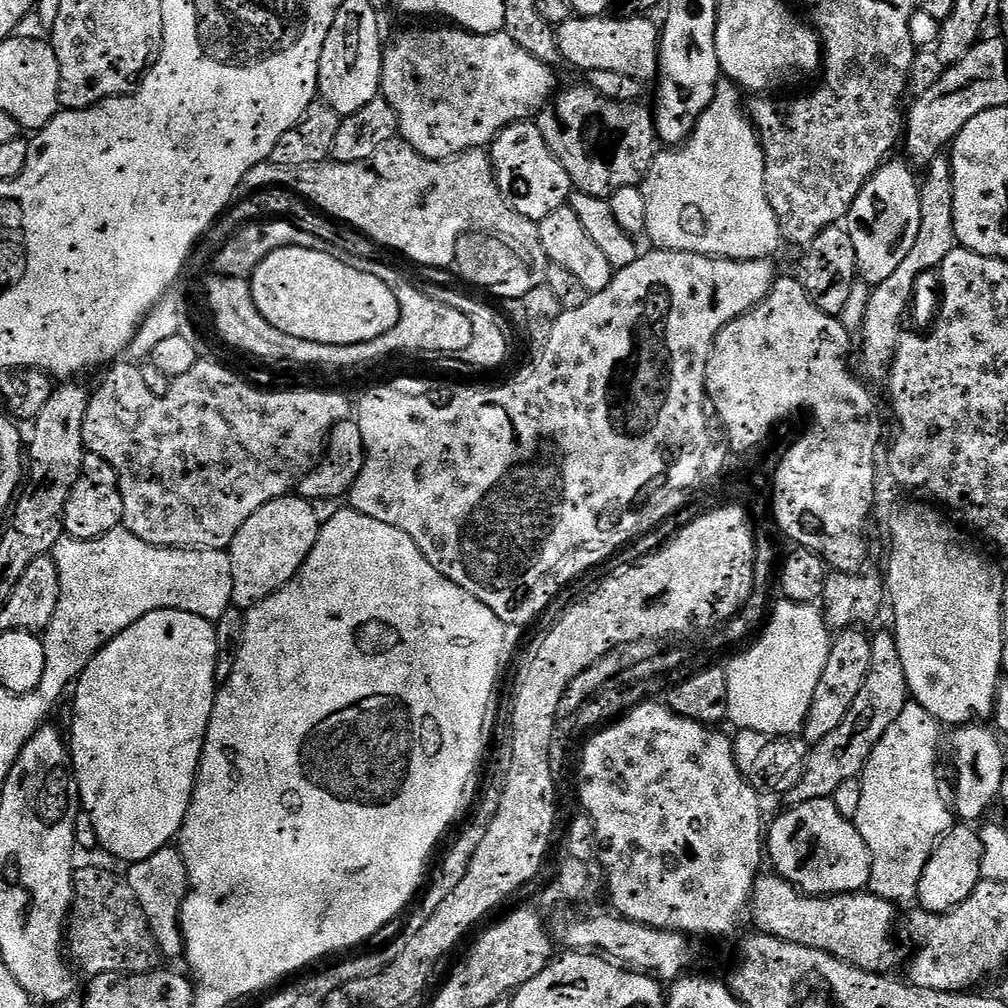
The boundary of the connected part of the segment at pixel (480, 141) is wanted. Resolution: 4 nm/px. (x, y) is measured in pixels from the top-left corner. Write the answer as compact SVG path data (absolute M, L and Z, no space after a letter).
M444 27L448 28L416 28L413 32L404 32L401 36L394 37L392 44L390 40L390 43L384 49L382 78L380 79L382 99L390 102L390 106L394 106L394 112L398 114L399 139L405 140L407 144L414 146L414 150L418 150L418 154L422 154L431 160L449 160L475 148L487 149L504 128L508 128L512 124L523 124L539 117L540 113L549 107L550 101L557 91L556 76L552 73L553 69L549 65L543 64L534 54L522 50L522 46L518 46L518 42L514 42L514 38L510 38L507 32L473 34L467 32L465 28Z

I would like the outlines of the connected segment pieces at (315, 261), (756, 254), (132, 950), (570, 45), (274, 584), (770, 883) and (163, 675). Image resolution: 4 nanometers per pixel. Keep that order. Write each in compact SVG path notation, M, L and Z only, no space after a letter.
M279 248L265 258L250 274L252 297L266 322L284 334L311 342L330 344L368 343L385 335L400 320L400 306L391 284L352 262L345 262L331 251L305 248Z
M721 83L716 89L714 98L710 106L698 118L696 129L692 132L692 137L682 145L673 147L671 150L657 151L654 162L650 170L645 174L642 183L639 185L642 198L646 198L646 226L644 232L653 240L655 247L669 252L693 252L703 256L719 256L726 260L766 260L775 257L776 247L782 244L780 227L776 221L774 210L770 206L770 198L766 194L766 178L764 177L764 147L760 144L760 136L756 133L756 128L748 119L745 105L740 104L742 92L739 87L731 83Z
M94 868L78 869L75 873L76 893L72 895L72 911L66 925L66 952L71 963L77 969L80 967L88 978L102 974L137 976L157 971L162 963L160 947L150 930L150 922L146 922L146 914L142 914L142 906L127 879L107 870Z
M612 14L576 16L556 28L556 41L563 63L581 68L584 74L614 70L641 82L655 77L662 67L662 32L652 20L615 20Z
M289 494L266 502L258 514L250 514L238 534L234 534L232 547L227 549L228 557L232 560L234 570L234 594L232 602L241 610L253 608L258 602L273 596L278 589L286 586L298 574L298 570L308 561L310 550L314 550L316 539L320 533L321 517L316 517L313 501L304 499L299 494Z
M775 874L757 876L756 889L752 892L754 924L756 920L757 926L760 927L757 929L761 933L817 948L836 956L839 960L845 960L847 964L881 974L895 973L895 968L900 964L900 952L892 941L892 935L896 932L896 908L897 905L893 901L878 896L871 890L847 892L837 896L811 896L789 880Z
M154 610L154 614L146 614L146 618L138 618L134 626L126 626L122 634L109 640L104 649L86 666L86 670L75 681L76 701L72 704L72 736L70 732L70 751L72 767L76 780L80 784L80 803L88 819L97 831L99 847L110 854L116 854L130 865L150 858L150 854L158 854L158 850L169 847L179 837L180 827L188 813L188 807L194 794L196 775L200 769L200 759L204 749L204 739L210 726L210 714L214 710L214 702L218 685L216 682L216 663L218 662L218 642L216 641L216 625L206 618L198 618L198 614L190 614L186 610Z

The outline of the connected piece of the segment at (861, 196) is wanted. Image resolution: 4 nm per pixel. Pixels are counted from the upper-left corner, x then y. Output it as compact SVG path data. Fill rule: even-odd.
M896 159L881 164L866 186L862 186L846 217L848 233L850 238L854 238L859 279L869 286L886 282L890 274L898 270L906 254L914 250L914 242L918 238L918 222L922 222L922 213L918 207L920 186L918 176L915 176L917 173L911 163Z

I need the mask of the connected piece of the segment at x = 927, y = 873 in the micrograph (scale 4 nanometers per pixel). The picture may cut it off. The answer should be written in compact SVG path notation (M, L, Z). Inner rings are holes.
M958 824L934 849L923 870L917 899L925 911L948 912L961 905L982 880L981 861L983 860L983 840L981 833L971 825Z

